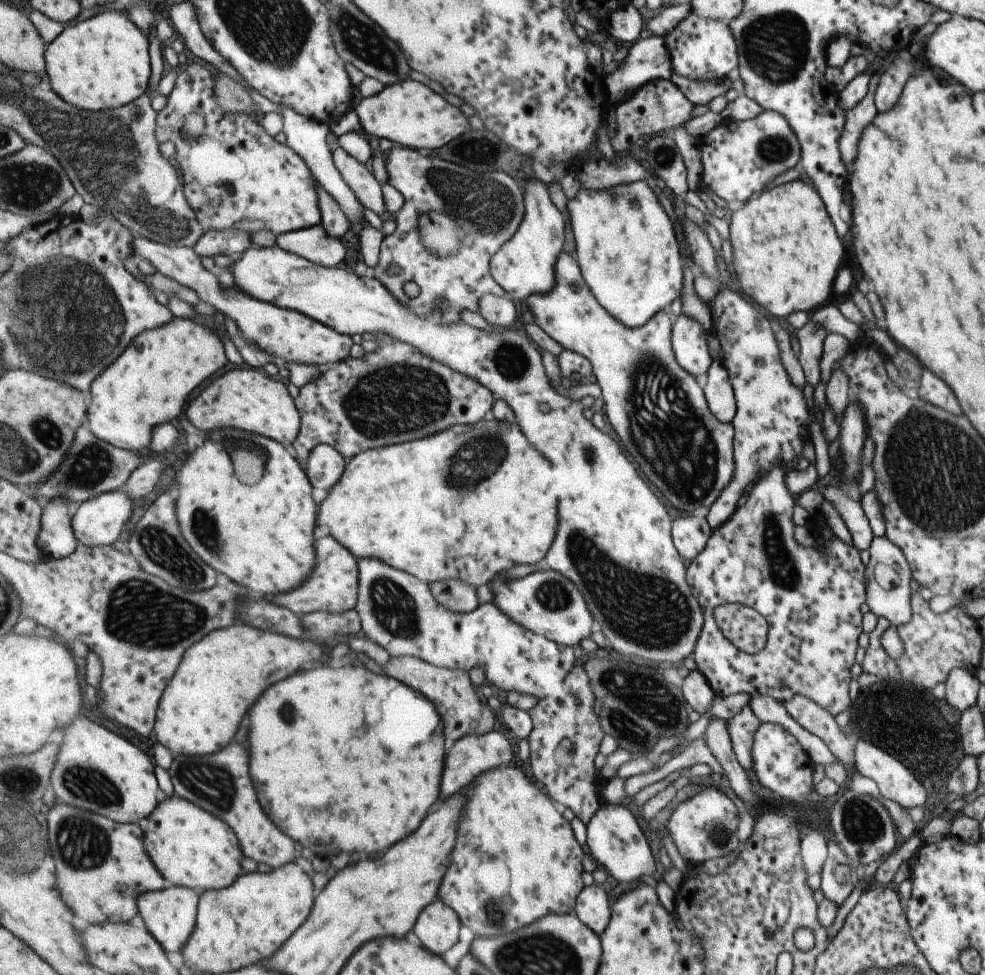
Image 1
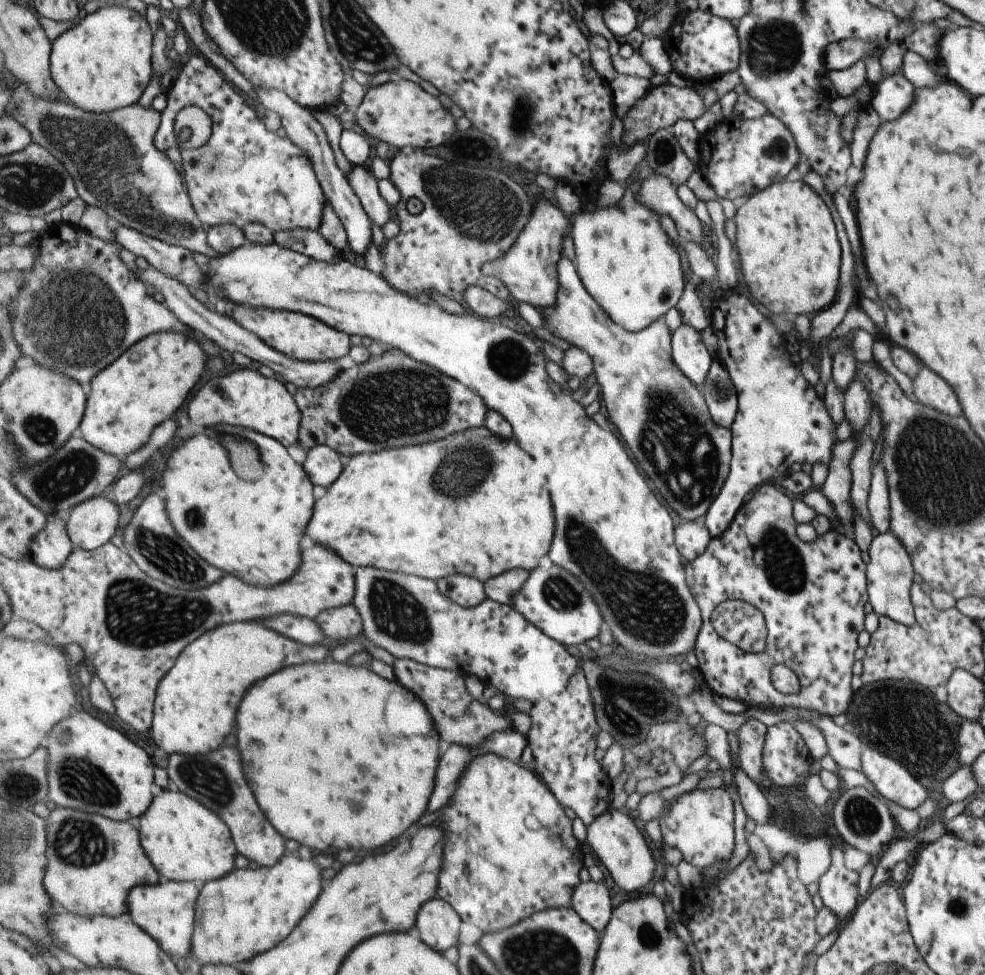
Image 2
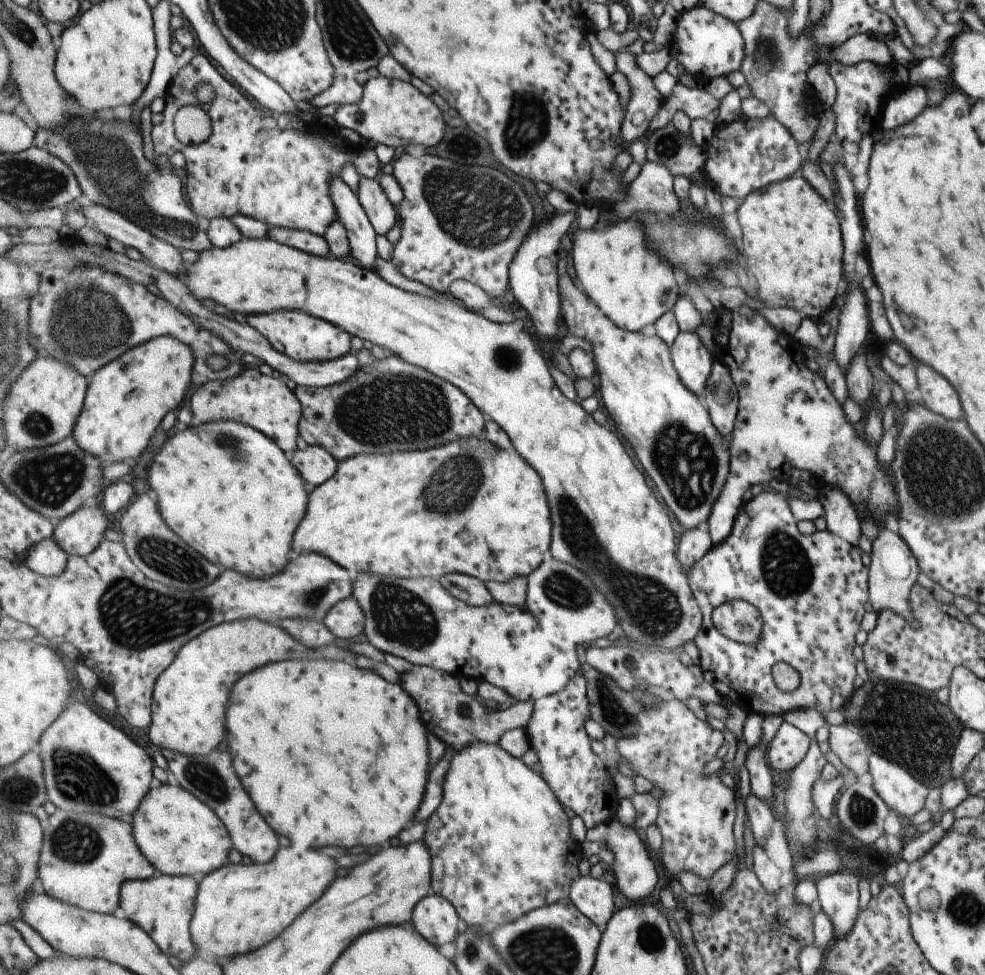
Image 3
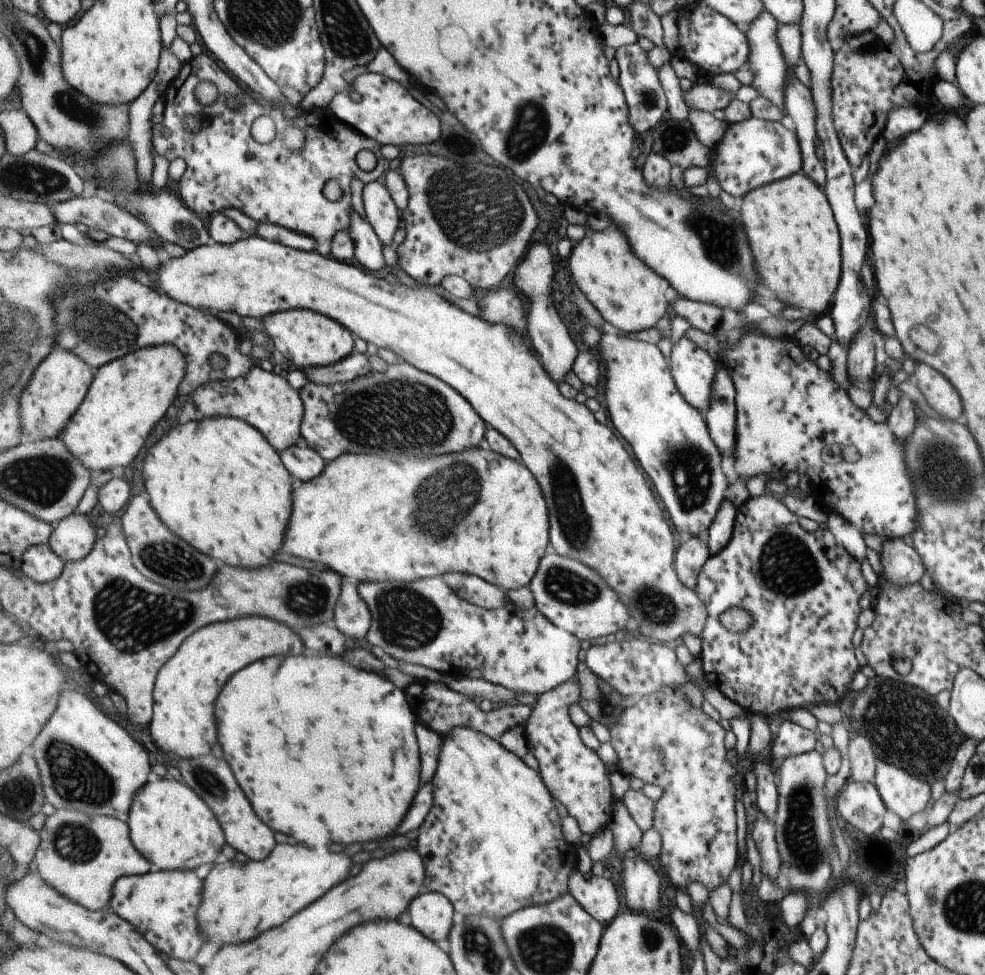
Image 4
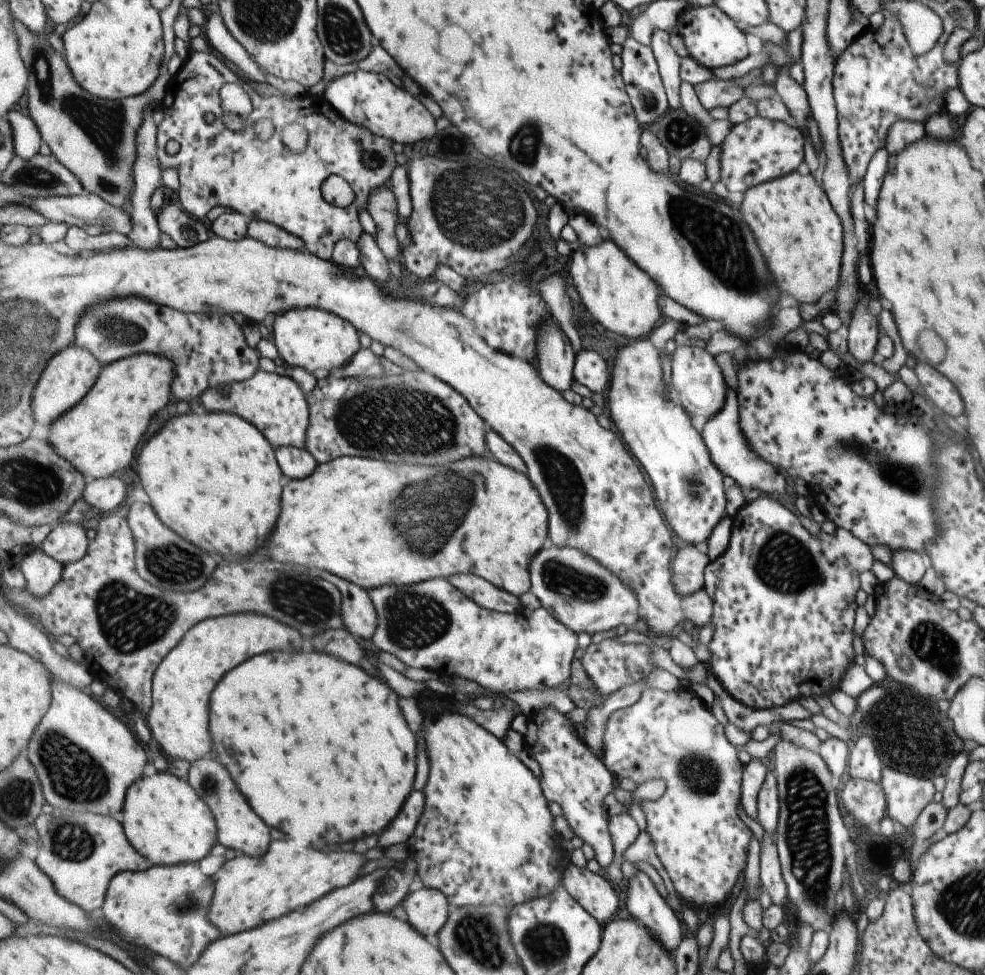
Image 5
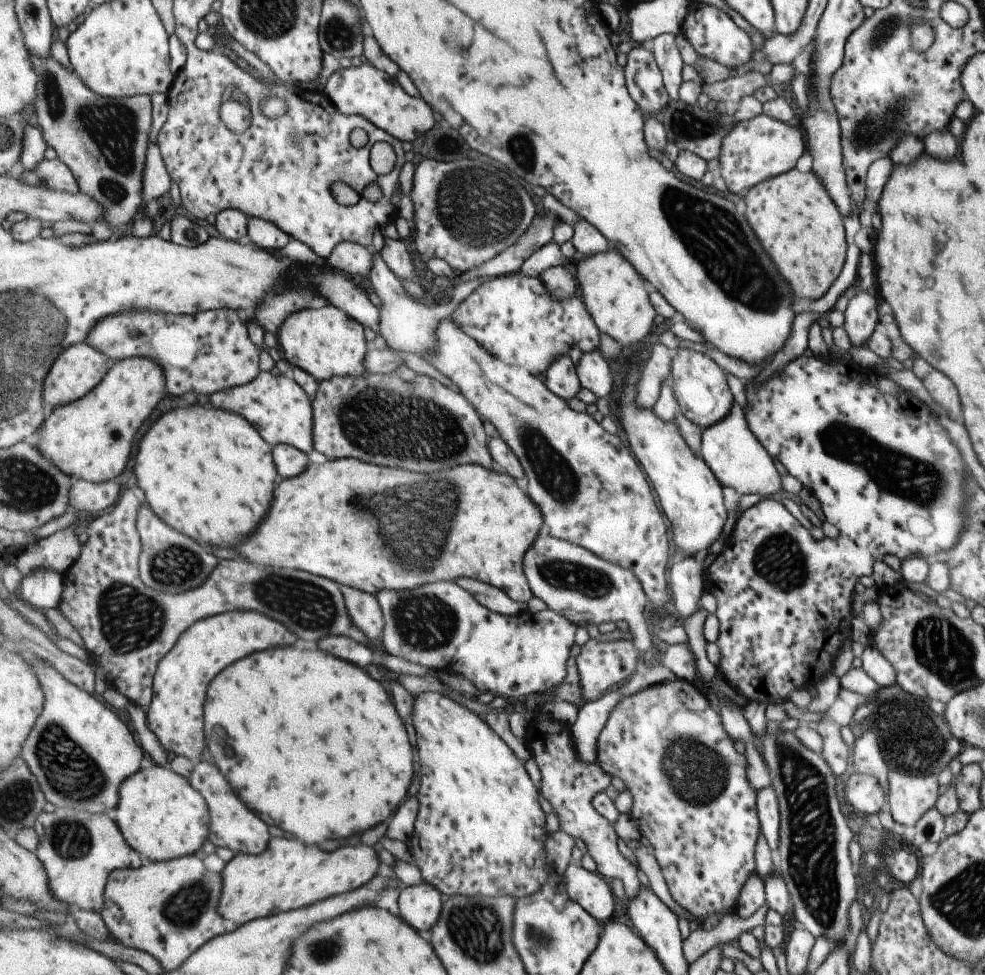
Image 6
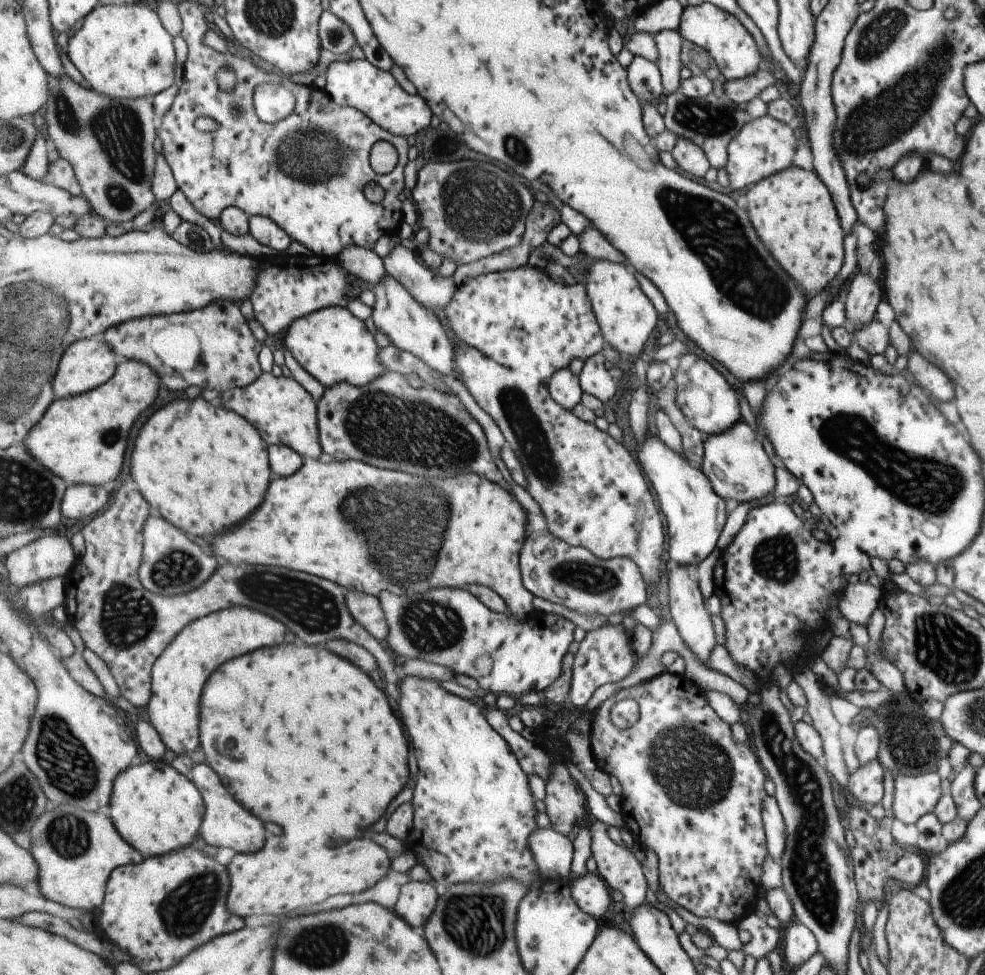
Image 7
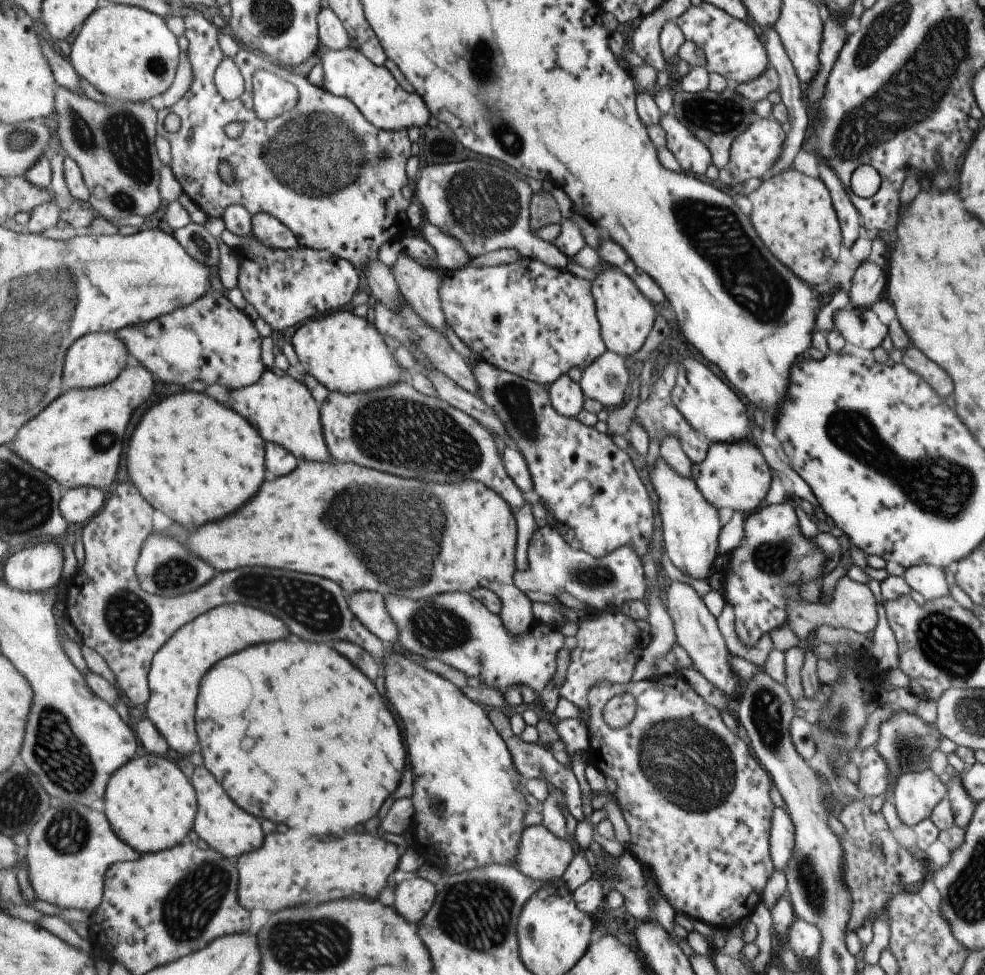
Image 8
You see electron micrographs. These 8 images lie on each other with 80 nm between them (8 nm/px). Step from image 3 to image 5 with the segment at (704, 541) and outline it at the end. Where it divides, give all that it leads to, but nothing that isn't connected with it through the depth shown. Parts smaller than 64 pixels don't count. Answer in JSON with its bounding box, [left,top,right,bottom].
[673,543,711,595]

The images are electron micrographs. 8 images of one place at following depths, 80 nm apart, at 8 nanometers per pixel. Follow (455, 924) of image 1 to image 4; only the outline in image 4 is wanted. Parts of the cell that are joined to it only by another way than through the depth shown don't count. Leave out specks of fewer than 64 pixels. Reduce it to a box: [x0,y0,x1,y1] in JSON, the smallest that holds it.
[409,892,455,942]

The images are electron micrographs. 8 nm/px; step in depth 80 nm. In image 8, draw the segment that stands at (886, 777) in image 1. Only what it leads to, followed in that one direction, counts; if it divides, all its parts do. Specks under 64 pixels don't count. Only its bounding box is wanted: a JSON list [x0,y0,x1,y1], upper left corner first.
[891,768,947,827]

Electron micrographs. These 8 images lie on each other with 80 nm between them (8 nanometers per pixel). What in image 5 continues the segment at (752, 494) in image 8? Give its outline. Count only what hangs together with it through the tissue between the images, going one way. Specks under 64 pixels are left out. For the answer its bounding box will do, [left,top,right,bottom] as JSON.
[702,387,786,495]

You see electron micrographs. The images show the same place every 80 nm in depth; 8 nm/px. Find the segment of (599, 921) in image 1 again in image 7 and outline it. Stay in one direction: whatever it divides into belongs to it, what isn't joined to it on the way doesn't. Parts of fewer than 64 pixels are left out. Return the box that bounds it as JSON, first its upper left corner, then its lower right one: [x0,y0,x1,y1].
[572,873,611,918]

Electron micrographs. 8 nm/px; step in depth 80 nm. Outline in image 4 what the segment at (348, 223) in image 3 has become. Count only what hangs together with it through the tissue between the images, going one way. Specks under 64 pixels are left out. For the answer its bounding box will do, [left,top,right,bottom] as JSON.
[348,208,385,274]

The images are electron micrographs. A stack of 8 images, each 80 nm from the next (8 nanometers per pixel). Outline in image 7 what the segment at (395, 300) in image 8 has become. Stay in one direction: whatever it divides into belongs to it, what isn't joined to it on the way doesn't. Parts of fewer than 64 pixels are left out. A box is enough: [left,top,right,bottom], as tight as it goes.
[335,247,389,286]

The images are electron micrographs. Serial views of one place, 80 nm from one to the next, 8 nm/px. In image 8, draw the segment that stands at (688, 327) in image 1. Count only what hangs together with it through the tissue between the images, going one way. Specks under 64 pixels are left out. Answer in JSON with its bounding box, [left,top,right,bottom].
[672,357,749,443]

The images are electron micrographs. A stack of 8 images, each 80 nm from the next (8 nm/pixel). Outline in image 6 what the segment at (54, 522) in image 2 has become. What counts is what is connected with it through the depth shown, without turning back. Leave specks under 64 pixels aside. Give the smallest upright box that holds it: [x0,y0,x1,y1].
[16,568,64,611]

